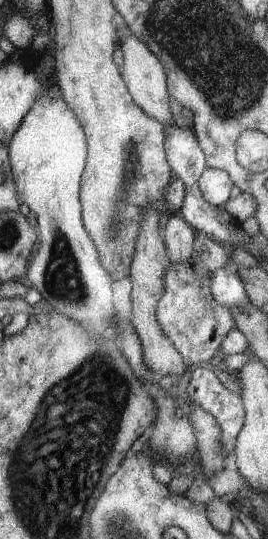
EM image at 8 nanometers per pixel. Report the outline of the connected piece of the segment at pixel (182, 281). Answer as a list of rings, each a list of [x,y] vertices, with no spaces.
[[[191,264],[172,265],[165,275],[166,293],[158,308],[158,317],[165,334],[193,367],[209,365],[213,356],[220,355],[222,344],[236,320],[225,305],[216,301],[212,291],[212,272]]]

